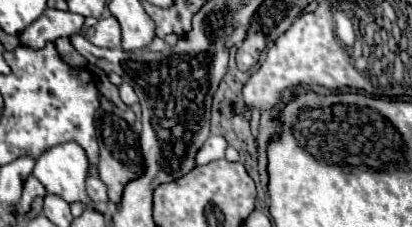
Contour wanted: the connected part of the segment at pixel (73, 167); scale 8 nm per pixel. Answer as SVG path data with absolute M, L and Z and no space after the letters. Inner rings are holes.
M62 143L42 153L32 175L48 193L66 199L66 203L82 203L86 209L100 209L86 195L84 179L88 175L88 159L78 143Z

